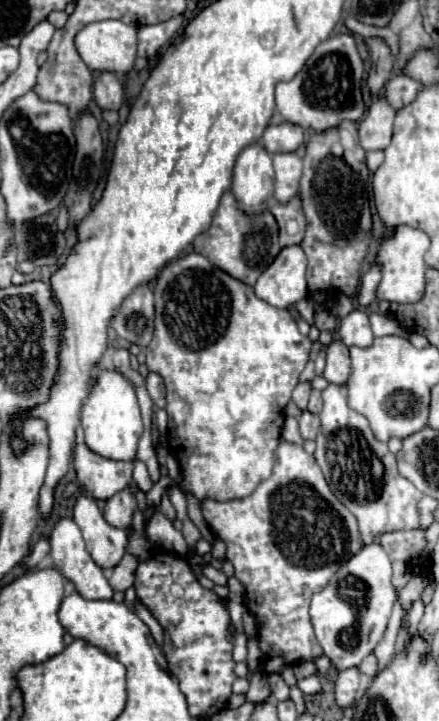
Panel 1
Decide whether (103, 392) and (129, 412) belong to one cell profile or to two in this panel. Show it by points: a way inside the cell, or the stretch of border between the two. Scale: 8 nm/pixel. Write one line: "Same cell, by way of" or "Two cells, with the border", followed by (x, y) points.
Same cell, by way of (115, 398)

